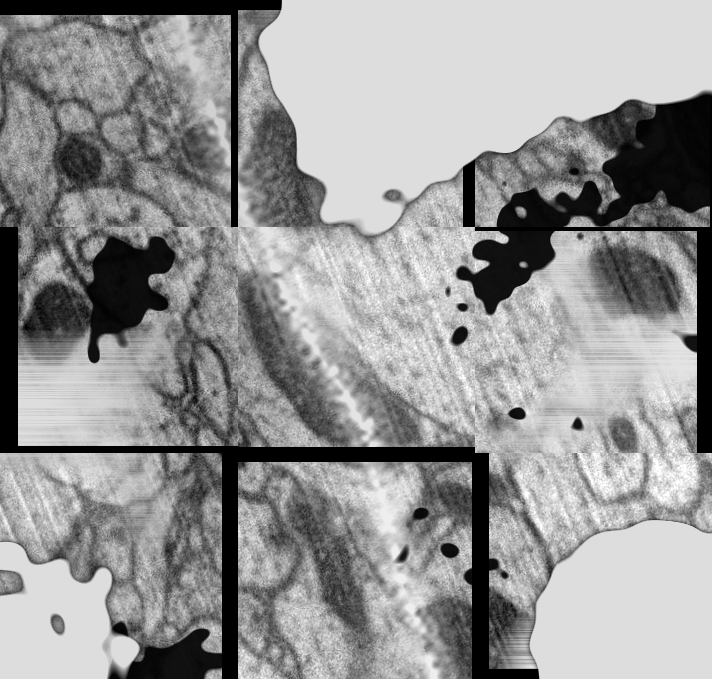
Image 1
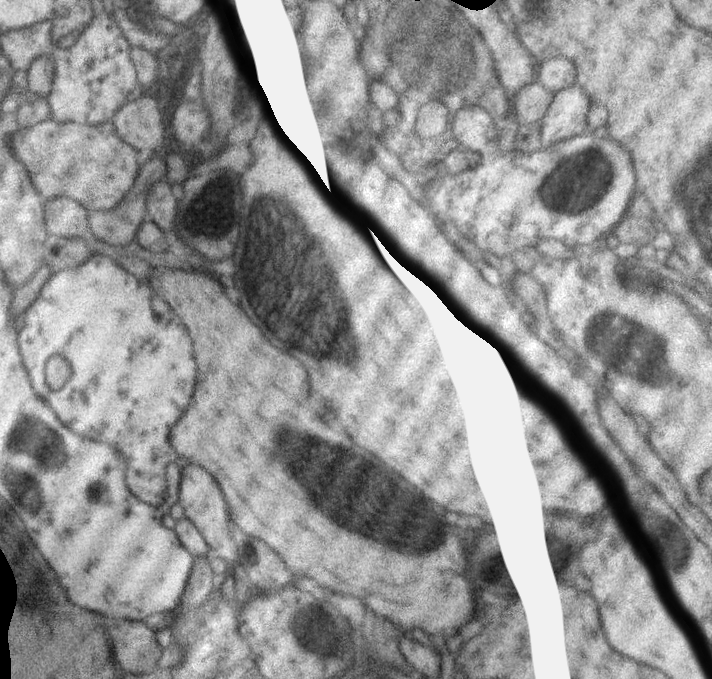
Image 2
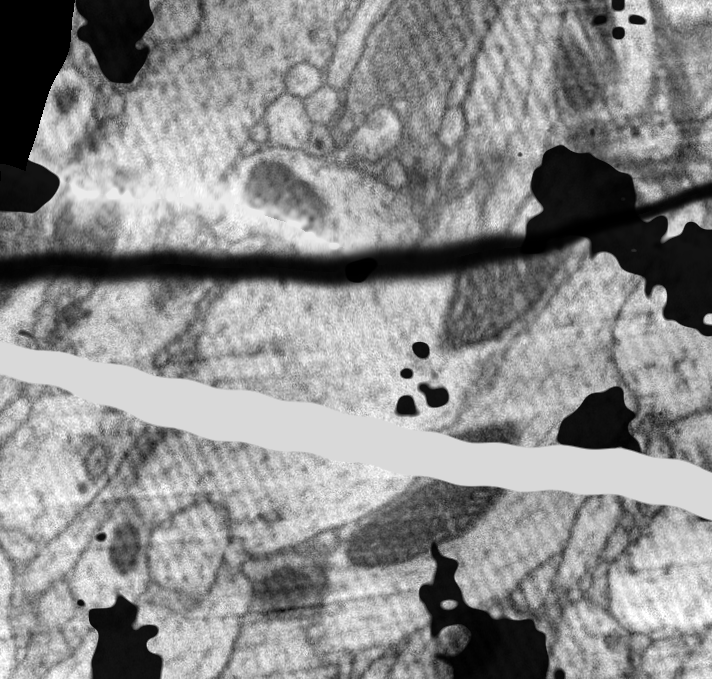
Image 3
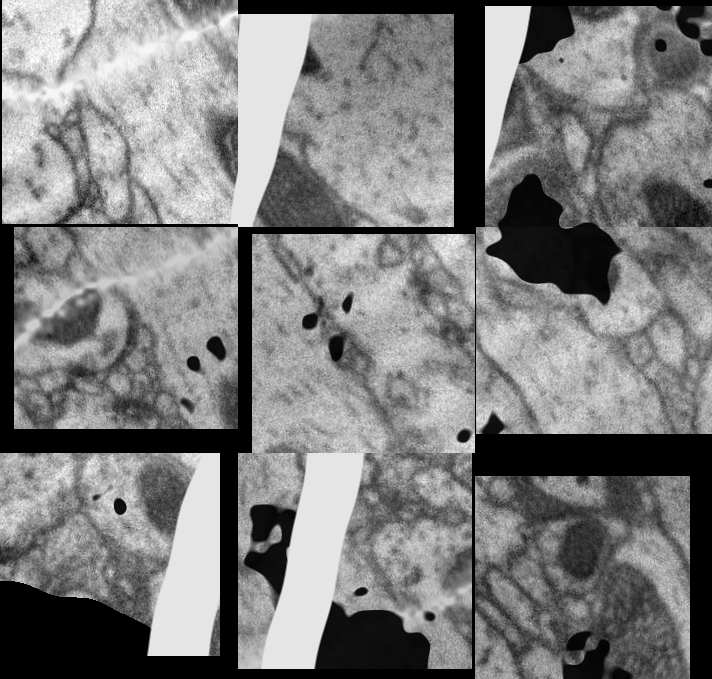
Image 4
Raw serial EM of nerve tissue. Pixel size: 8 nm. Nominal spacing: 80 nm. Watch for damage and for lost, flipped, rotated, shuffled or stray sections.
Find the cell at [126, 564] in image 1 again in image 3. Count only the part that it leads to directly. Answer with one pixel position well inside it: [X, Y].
[661, 661]

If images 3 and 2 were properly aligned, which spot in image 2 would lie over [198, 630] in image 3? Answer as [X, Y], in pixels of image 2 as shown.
[639, 607]

